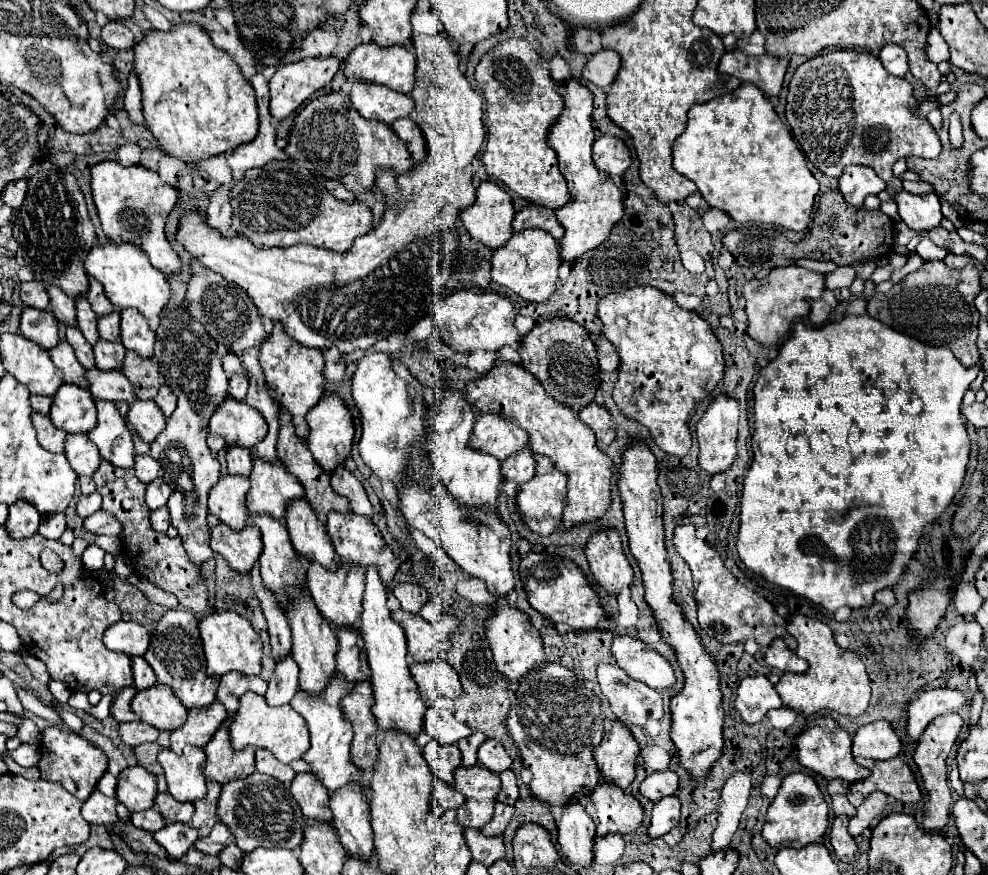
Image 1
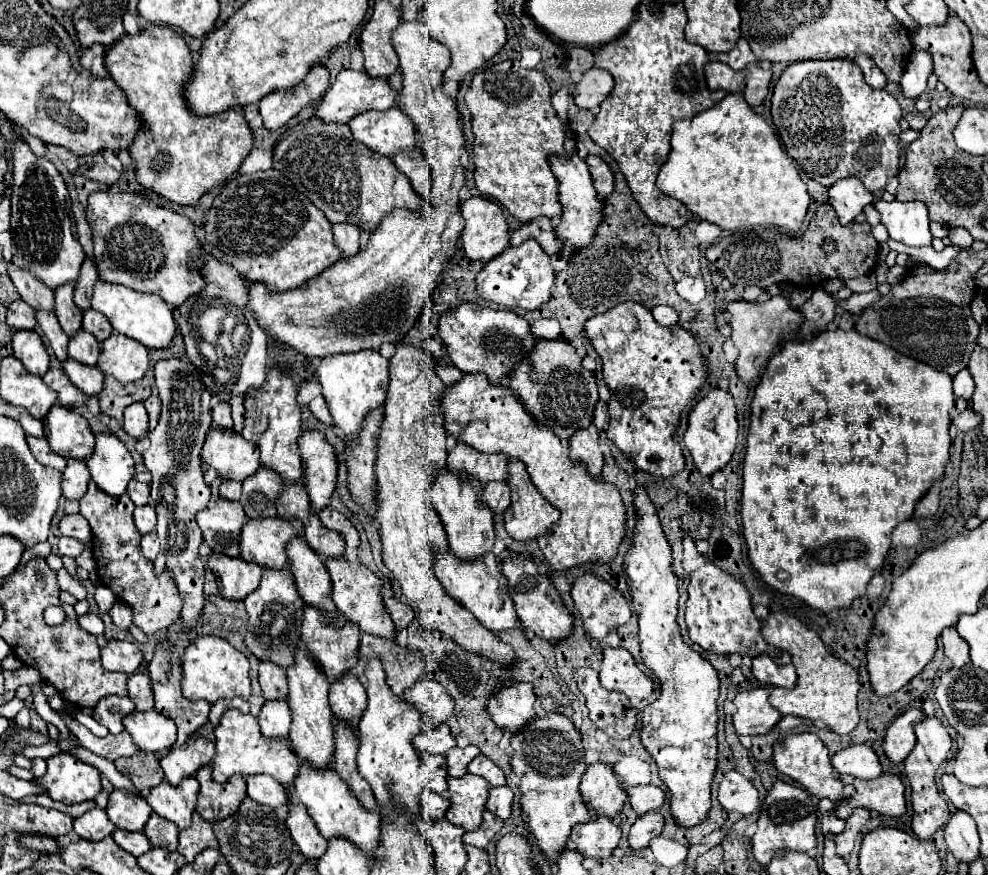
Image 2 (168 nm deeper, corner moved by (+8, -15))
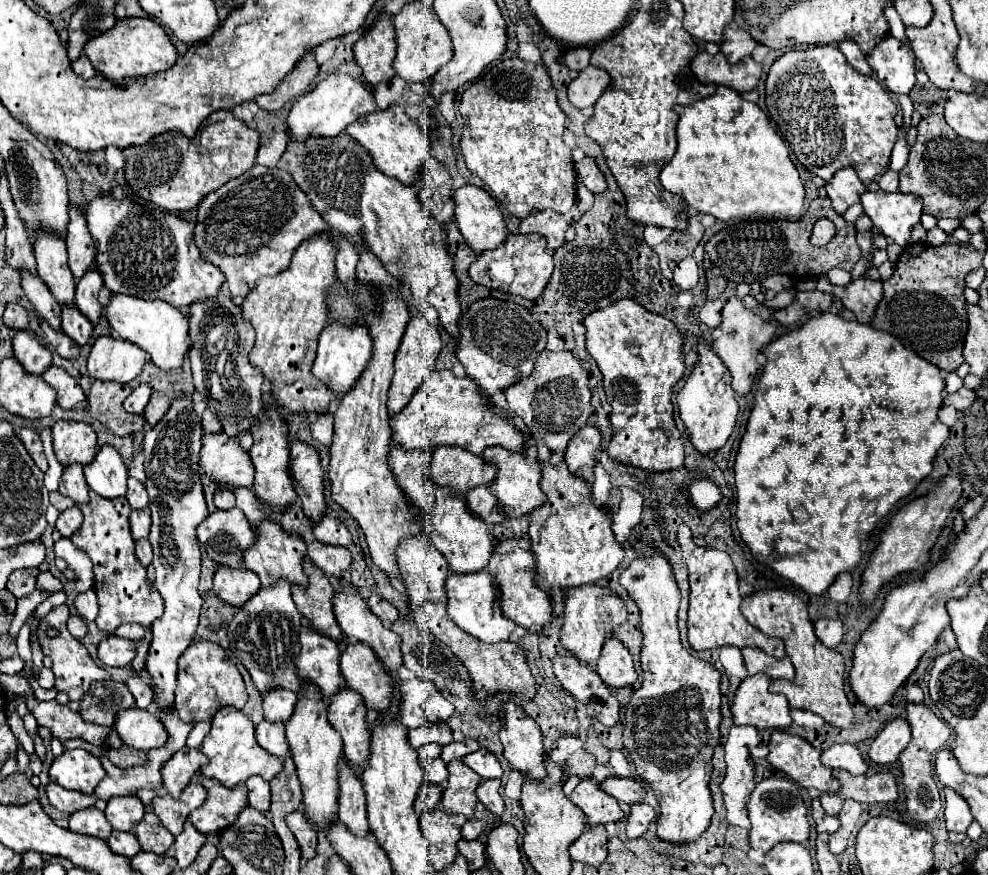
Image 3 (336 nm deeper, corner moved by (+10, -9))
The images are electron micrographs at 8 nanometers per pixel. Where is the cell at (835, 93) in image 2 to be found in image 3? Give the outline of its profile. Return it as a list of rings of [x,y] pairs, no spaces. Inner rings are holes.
[[[825,45],[781,55],[769,69],[765,81],[765,103],[773,123],[795,153],[797,161],[821,179],[831,181],[841,167],[853,167],[859,179],[867,183],[889,167],[889,157],[897,139],[897,125],[893,121],[897,115],[897,105],[889,97],[889,91],[875,77],[857,73],[845,61],[841,49]]]

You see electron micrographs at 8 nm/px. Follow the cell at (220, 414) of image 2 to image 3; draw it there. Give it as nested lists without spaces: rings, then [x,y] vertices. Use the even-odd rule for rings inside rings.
[[[205,409],[201,423],[203,423],[203,431],[205,431],[205,433],[219,433],[219,431],[223,429],[219,417],[217,417],[215,413],[211,413],[209,409]]]

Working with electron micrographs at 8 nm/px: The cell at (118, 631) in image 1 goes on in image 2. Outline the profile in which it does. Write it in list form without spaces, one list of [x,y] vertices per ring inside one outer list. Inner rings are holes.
[[[109,641],[101,649],[101,663],[107,671],[121,671],[133,675],[143,661],[143,655],[135,643],[129,641]]]

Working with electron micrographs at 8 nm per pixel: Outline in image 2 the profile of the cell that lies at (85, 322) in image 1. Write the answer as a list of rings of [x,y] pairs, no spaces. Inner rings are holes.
[[[69,281],[55,289],[55,315],[69,337],[81,329],[81,315],[83,315],[81,309],[73,303],[73,287],[75,283]]]

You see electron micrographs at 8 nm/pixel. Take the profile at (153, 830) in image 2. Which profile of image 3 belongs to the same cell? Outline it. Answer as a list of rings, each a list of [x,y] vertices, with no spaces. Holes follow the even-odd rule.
[[[145,813],[135,829],[135,835],[141,843],[141,849],[153,853],[165,853],[175,841],[175,837],[165,827],[161,827],[161,821],[157,821],[155,813]]]

